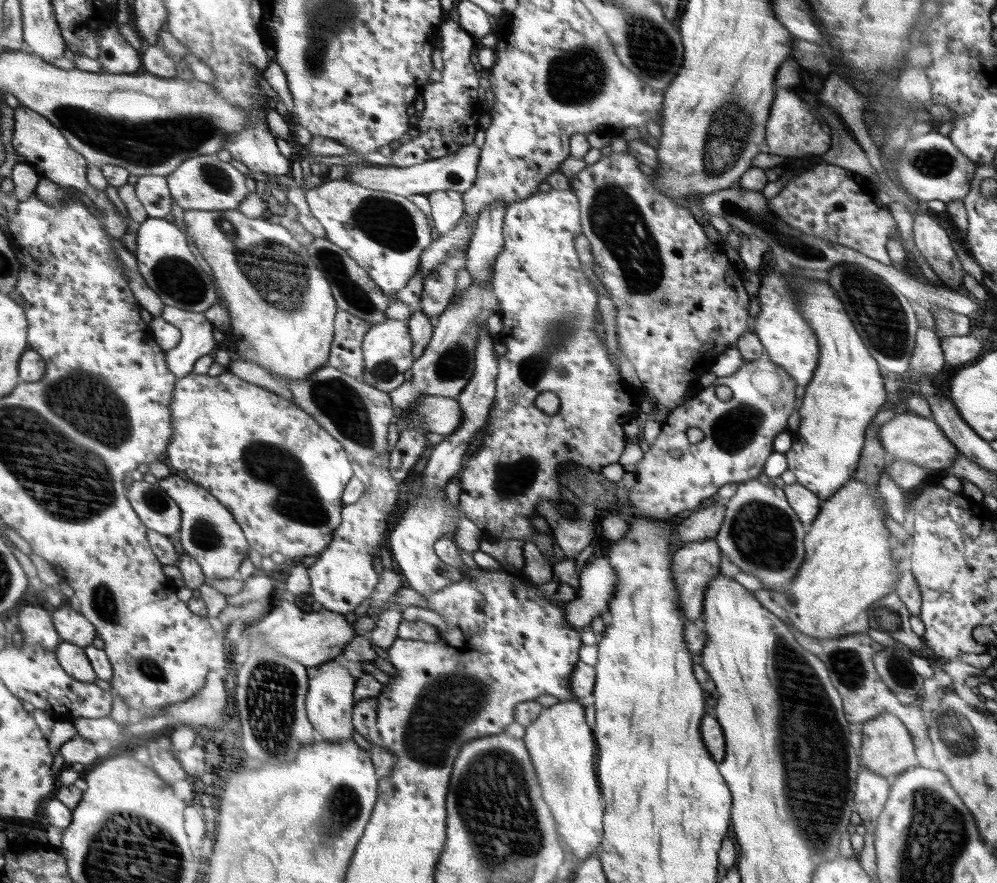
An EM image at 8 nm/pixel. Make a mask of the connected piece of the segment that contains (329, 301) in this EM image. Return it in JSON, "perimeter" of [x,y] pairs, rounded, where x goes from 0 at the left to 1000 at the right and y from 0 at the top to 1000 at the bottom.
{"perimeter":[[[188,238],[185,241],[188,263],[212,300],[224,330],[223,337],[229,341],[233,357],[232,384],[237,390],[240,405],[255,409],[270,421],[293,430],[308,428],[320,416],[326,414],[333,398],[337,375],[334,367],[341,350],[326,309],[317,304],[308,283],[303,281],[294,265],[281,254],[271,254],[263,247],[247,247],[239,238]]]}

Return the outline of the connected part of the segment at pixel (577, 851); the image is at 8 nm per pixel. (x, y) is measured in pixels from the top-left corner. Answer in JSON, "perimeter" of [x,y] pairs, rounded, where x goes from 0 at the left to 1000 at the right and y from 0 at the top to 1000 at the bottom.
{"perimeter":[[[562,794],[544,803],[540,813],[527,824],[525,838],[534,857],[535,869],[544,883],[544,901],[560,929],[560,947],[576,965],[575,981],[587,976],[595,965],[599,965],[604,951],[604,922],[606,906],[600,892],[600,881],[596,872],[598,843],[594,827],[586,818],[586,802],[580,795]]]}

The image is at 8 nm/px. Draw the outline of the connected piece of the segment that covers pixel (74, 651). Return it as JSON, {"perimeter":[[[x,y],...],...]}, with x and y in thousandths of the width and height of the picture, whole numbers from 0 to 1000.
{"perimeter":[[[65,726],[56,737],[62,754],[70,766],[74,766],[81,771],[100,772],[87,738],[87,733]]]}

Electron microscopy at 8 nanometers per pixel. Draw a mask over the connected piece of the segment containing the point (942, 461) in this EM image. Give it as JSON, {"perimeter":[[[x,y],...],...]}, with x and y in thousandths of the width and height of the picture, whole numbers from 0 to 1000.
{"perimeter":[[[914,467],[901,469],[901,473],[895,478],[889,478],[883,485],[882,497],[884,506],[891,512],[891,516],[899,518],[899,522],[917,524],[917,527],[928,529],[933,533],[951,532],[957,521],[961,521],[961,516],[963,516],[963,512],[948,494],[940,478]]]}

